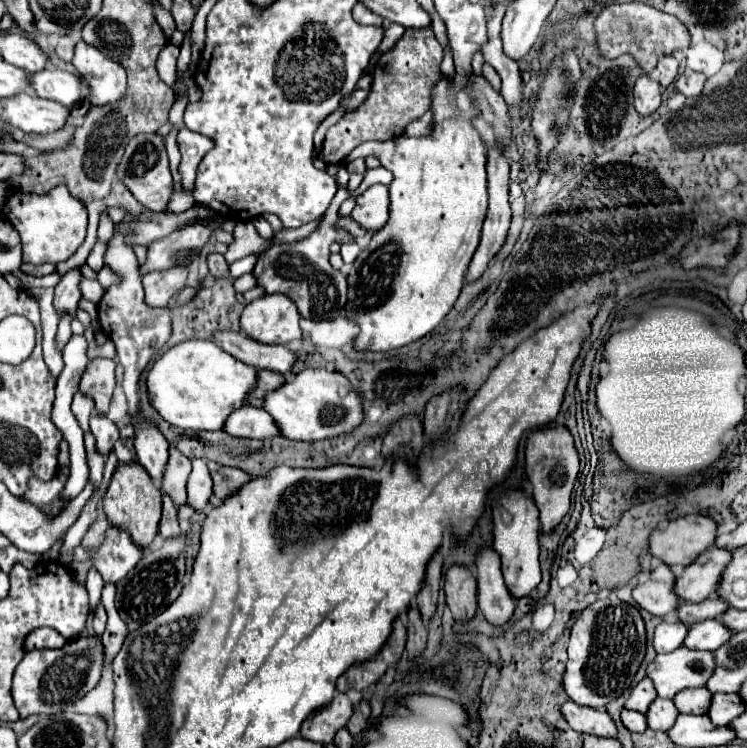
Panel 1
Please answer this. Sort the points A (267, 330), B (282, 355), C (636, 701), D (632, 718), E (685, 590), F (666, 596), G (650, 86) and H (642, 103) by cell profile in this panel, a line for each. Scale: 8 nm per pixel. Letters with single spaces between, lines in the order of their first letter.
A
B
C
D
E
F
G H

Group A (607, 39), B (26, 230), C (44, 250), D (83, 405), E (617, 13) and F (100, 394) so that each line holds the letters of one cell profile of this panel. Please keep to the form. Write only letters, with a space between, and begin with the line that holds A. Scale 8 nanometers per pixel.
A E
B C
D
F

